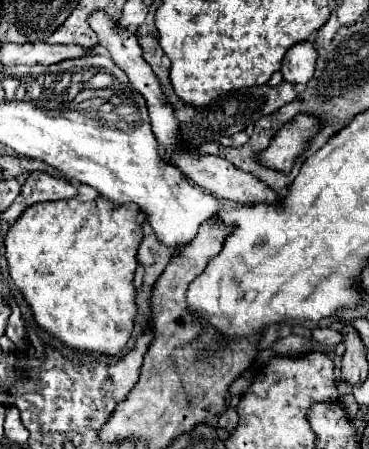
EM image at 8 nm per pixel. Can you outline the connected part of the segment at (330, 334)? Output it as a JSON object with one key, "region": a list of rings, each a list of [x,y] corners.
{"region":[[[316,327],[312,329],[312,337],[320,343],[320,345],[326,345],[326,347],[334,347],[342,341],[342,333],[336,331],[336,329],[322,329],[322,327]]]}

